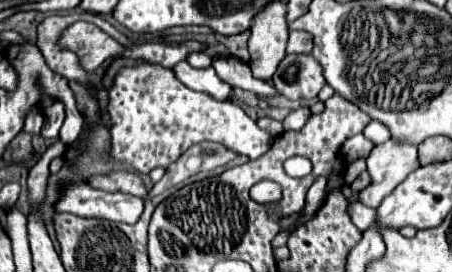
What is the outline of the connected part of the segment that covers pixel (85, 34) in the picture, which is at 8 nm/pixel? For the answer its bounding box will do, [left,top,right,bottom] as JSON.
[58,21,127,73]

